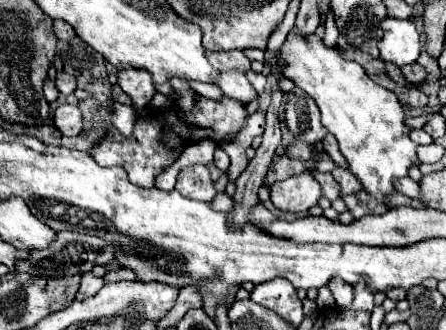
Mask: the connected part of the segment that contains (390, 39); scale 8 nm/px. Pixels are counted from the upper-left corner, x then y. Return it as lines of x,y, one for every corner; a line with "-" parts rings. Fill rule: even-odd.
387,17
381,21
383,39
379,41
379,53
383,61
391,61
397,67
415,63
421,53
421,39
411,21

